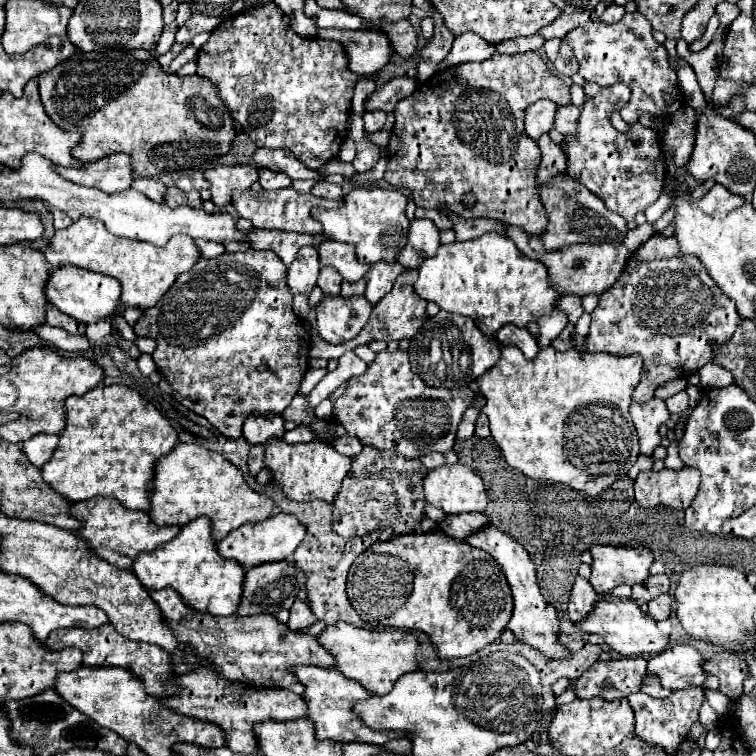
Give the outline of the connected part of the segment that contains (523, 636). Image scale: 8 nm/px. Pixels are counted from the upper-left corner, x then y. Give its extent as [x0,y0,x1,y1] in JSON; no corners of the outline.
[464,524,568,658]

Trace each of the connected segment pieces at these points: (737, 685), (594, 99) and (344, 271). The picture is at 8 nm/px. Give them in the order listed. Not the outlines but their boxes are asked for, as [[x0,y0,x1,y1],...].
[[706,652,748,700],[560,82,666,220],[318,240,370,282]]

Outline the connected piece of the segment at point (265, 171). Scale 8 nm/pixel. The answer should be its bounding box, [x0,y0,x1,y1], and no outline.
[260,168,292,190]

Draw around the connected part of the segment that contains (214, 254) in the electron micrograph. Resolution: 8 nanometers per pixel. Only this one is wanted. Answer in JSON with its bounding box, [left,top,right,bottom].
[196,240,226,258]

